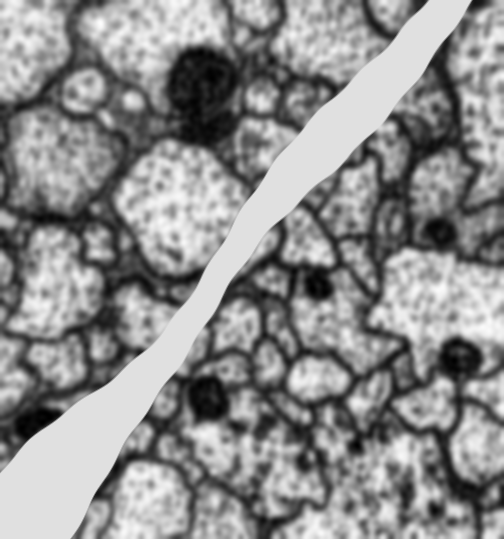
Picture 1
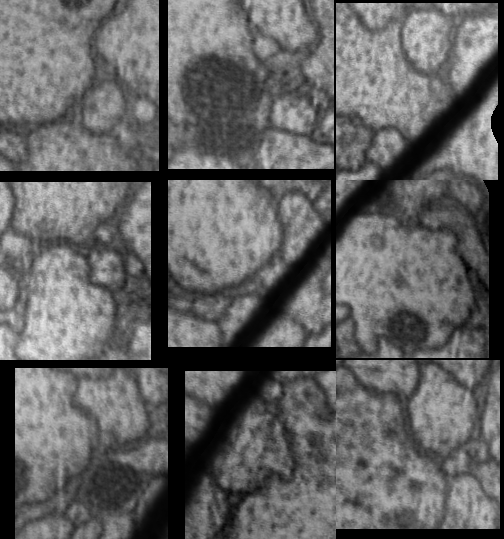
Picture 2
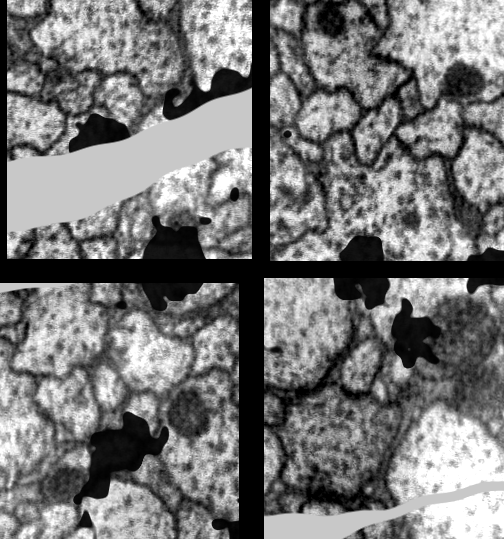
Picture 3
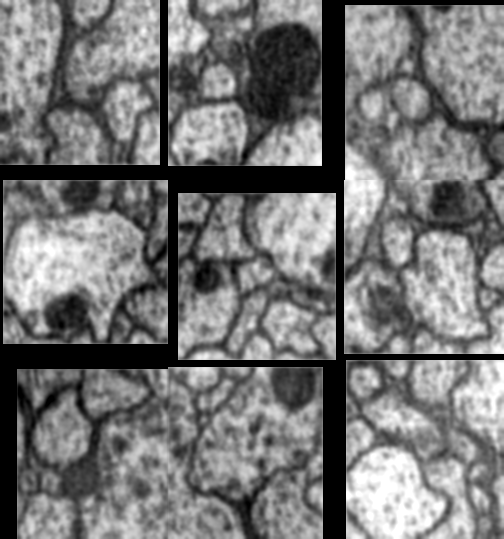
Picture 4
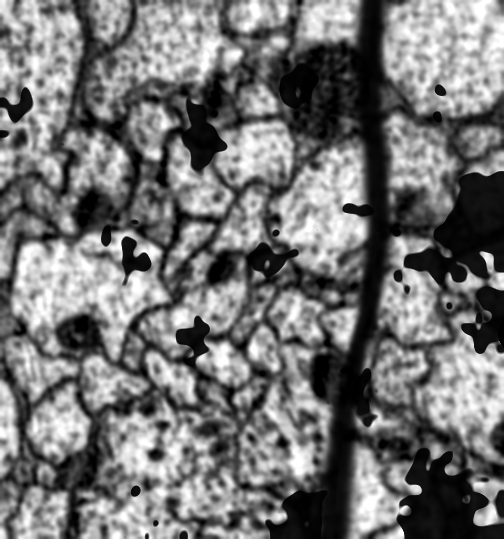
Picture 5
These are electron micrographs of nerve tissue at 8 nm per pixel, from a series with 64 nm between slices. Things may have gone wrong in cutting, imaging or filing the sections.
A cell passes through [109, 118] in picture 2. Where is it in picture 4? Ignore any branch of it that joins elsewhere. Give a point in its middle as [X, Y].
[414, 99]

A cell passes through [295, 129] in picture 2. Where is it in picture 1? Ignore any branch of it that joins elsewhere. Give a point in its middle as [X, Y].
[260, 96]

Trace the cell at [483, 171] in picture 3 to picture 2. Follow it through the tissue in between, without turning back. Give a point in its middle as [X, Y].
[442, 412]

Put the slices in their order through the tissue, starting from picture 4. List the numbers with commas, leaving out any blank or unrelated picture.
4, 5, 3, 1, 2

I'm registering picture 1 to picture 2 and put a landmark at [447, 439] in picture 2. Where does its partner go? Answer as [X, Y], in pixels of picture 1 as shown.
[482, 474]

